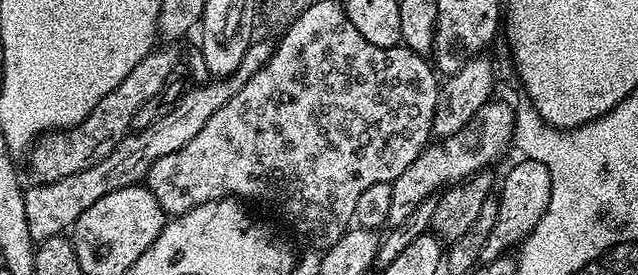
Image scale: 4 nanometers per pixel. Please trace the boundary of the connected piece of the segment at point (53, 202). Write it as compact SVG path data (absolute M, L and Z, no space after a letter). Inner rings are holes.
M261 38L254 39L249 45L247 54L243 54L243 62L239 62L239 66L230 76L213 78L185 90L169 114L151 122L149 128L130 131L128 136L121 139L119 146L115 146L115 150L111 150L111 154L107 154L107 158L103 158L98 164L79 170L67 178L59 178L50 184L37 182L32 185L34 188L26 187L27 224L34 241L40 242L72 229L79 214L83 214L87 206L99 202L103 194L111 194L115 190L140 185L151 170L151 166L159 162L159 158L167 158L167 154L175 154L175 150L183 150L183 146L187 146L187 142L191 142L191 138L195 138L195 134L199 134L199 130L207 126L211 114L215 114L219 106L235 98L235 94L243 90L247 81L270 60L273 50L272 43L268 44Z

